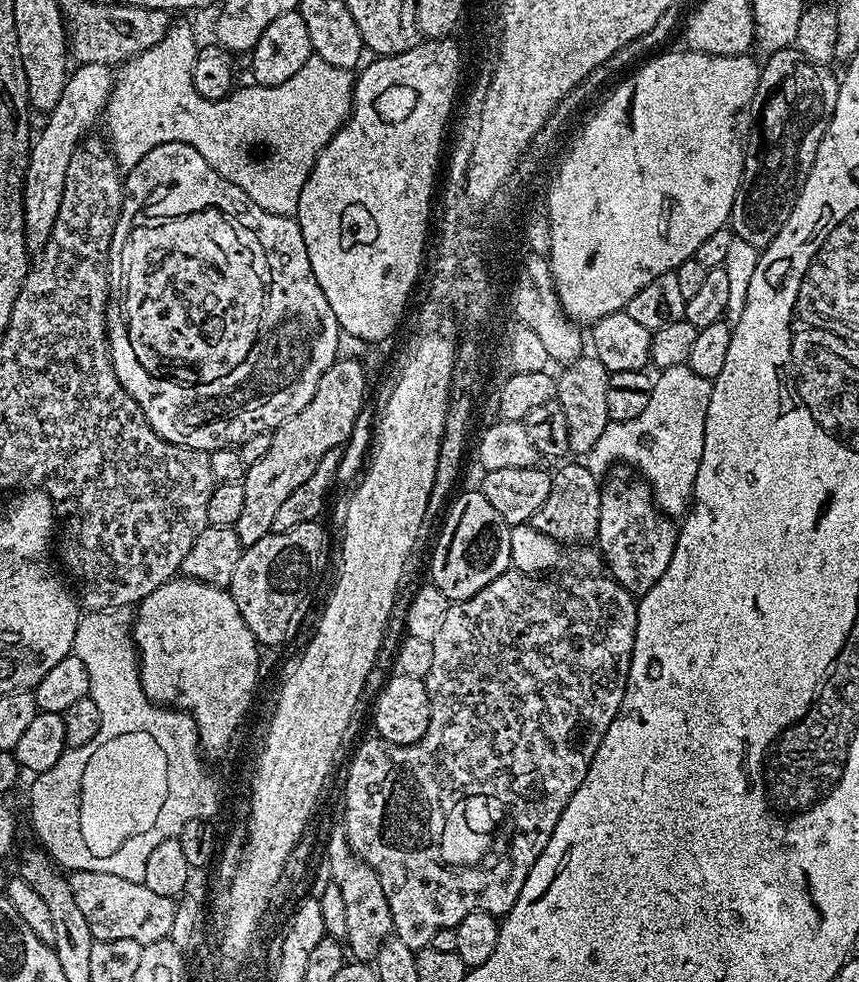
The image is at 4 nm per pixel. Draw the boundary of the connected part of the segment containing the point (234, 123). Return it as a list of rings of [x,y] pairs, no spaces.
[[[173,23],[171,27],[169,27],[168,33],[154,46],[150,46],[150,50],[139,52],[137,56],[133,56],[131,60],[126,60],[123,64],[119,65],[118,71],[114,76],[112,93],[102,113],[102,124],[104,120],[105,126],[103,127],[106,129],[107,134],[111,138],[117,139],[117,145],[125,152],[153,149],[154,146],[162,146],[170,142],[194,146],[194,150],[198,150],[198,154],[202,154],[202,158],[206,158],[206,162],[210,162],[210,166],[214,170],[218,170],[218,174],[222,174],[222,178],[234,182],[234,186],[246,190],[246,194],[249,198],[258,206],[262,206],[264,212],[278,214],[279,216],[295,217],[296,211],[298,210],[298,198],[302,194],[302,186],[306,182],[306,178],[310,174],[310,170],[314,166],[318,154],[328,145],[330,138],[334,138],[336,131],[343,126],[344,121],[348,119],[351,113],[351,91],[332,92],[332,76],[334,76],[334,69],[330,66],[330,62],[326,62],[320,56],[313,54],[302,66],[302,70],[298,70],[298,74],[294,74],[294,78],[286,78],[286,82],[282,82],[278,86],[263,88],[260,84],[253,83],[251,85],[252,88],[237,87],[231,95],[223,100],[207,100],[206,98],[202,98],[202,94],[198,94],[198,90],[194,90],[194,86],[192,85],[192,61],[196,59],[197,51],[198,43],[196,44],[196,36],[192,33],[191,26],[188,24]]]

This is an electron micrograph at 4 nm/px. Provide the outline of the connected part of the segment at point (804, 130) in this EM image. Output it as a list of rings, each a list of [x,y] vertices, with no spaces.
[[[794,46],[771,53],[765,60],[768,61],[763,61],[756,93],[750,105],[752,128],[756,131],[752,136],[752,156],[751,152],[745,155],[744,173],[730,217],[735,239],[750,242],[750,246],[761,250],[775,238],[778,230],[782,230],[786,218],[790,218],[790,210],[814,166],[822,134],[826,134],[826,126],[834,114],[840,89],[837,73],[835,76],[829,65],[810,62]]]

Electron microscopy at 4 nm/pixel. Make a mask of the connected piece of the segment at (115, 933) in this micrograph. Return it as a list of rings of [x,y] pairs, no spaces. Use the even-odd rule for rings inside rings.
[[[98,870],[72,872],[68,876],[74,902],[82,909],[93,940],[130,938],[141,946],[171,937],[177,901],[170,896],[154,894],[144,883],[118,878],[118,874],[102,874]]]

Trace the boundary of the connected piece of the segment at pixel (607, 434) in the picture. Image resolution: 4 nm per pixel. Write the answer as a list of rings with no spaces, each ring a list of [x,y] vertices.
[[[687,364],[663,368],[658,375],[653,379],[649,405],[642,414],[634,419],[609,420],[601,437],[586,453],[584,463],[596,478],[603,477],[617,463],[633,469],[636,467],[639,471],[637,473],[652,490],[653,503],[665,515],[678,518],[689,507],[694,478],[697,477],[698,466],[701,465],[702,449],[705,446],[706,412],[709,410],[713,388],[711,380],[694,373]]]

